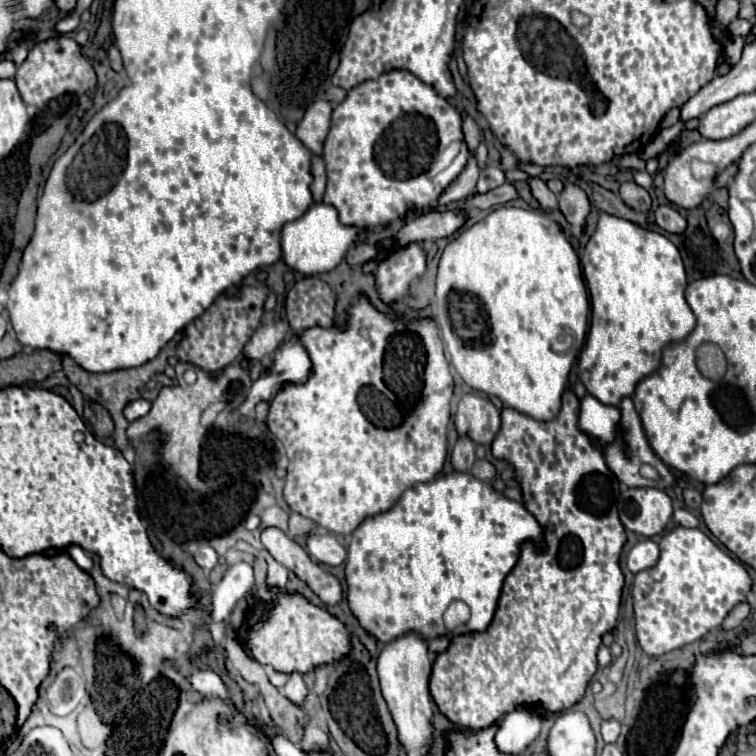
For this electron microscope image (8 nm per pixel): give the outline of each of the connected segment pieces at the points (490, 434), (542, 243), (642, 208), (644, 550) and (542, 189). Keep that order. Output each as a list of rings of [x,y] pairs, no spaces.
[[[465,394],[455,412],[459,434],[469,436],[475,444],[491,444],[501,428],[501,412],[481,394]]]
[[[501,206],[499,210],[491,212],[487,218],[477,222],[475,226],[467,228],[459,238],[447,244],[443,250],[443,256],[439,260],[439,272],[437,272],[437,308],[435,308],[435,320],[441,328],[443,342],[449,354],[449,360],[453,362],[459,376],[475,390],[485,392],[489,396],[497,396],[505,406],[527,414],[535,420],[553,420],[559,414],[561,408],[561,396],[565,392],[565,384],[571,372],[571,366],[581,352],[581,346],[585,342],[587,334],[587,322],[589,322],[589,296],[587,288],[581,276],[581,264],[577,254],[573,252],[571,244],[567,242],[563,230],[559,224],[555,224],[549,216],[537,214],[533,210],[523,210],[515,206]]]
[[[623,182],[619,194],[621,194],[623,202],[627,206],[631,206],[633,210],[637,210],[637,212],[647,212],[651,208],[649,192],[645,188],[641,188],[639,184],[635,184],[635,182]]]
[[[650,538],[639,540],[627,554],[627,568],[637,574],[641,570],[653,568],[659,560],[659,545]]]
[[[529,178],[527,184],[529,184],[529,188],[531,188],[533,198],[535,198],[543,208],[551,208],[551,210],[557,208],[557,196],[547,188],[547,184],[545,184],[541,178]]]

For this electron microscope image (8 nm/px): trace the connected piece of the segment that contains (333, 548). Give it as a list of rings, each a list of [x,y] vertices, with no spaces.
[[[309,534],[305,540],[305,550],[315,562],[327,566],[339,566],[347,556],[345,548],[333,534]]]

